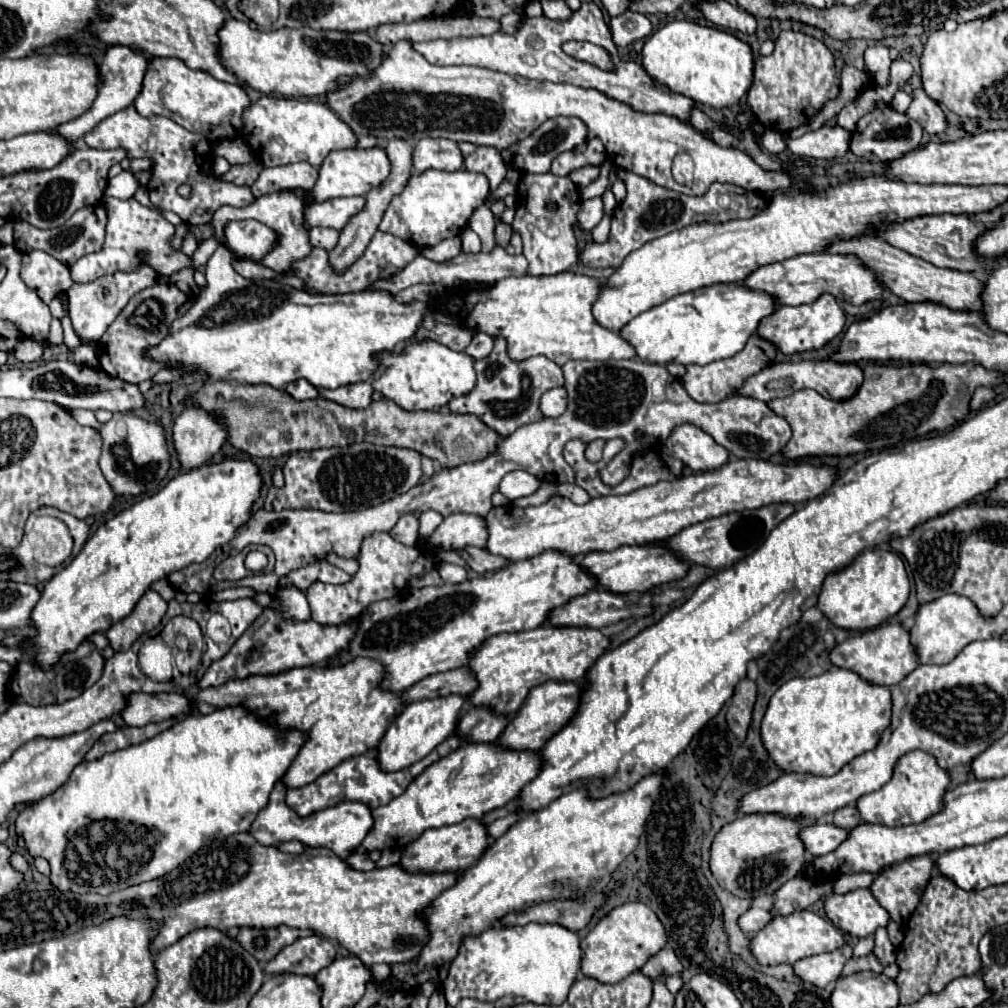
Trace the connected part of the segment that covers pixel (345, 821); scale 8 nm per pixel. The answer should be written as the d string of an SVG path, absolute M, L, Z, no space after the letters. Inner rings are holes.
M278 782L274 786L274 790L270 792L268 806L258 812L256 820L250 826L250 834L258 842L262 842L262 846L276 848L282 842L298 840L304 846L322 846L322 848L334 850L334 854L338 854L338 858L346 858L360 846L360 842L366 838L366 834L372 826L370 808L364 806L362 802L340 802L334 808L326 808L322 812L314 812L314 814L302 818L286 806L284 798L286 798L286 786L282 782Z

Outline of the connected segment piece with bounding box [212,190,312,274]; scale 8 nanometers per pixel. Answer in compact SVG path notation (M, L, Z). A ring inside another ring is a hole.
M274 192L274 194L266 194L266 196L260 196L256 198L250 206L246 208L234 208L234 206L222 206L214 212L214 226L216 226L216 240L218 242L224 242L224 226L226 222L232 222L232 220L258 220L262 224L268 224L270 228L274 228L280 236L280 242L276 244L276 248L262 260L264 266L280 272L280 274L286 274L290 272L290 266L302 258L306 258L312 250L310 242L308 242L308 232L304 230L302 226L302 208L304 208L304 202L300 198L296 198L292 192Z

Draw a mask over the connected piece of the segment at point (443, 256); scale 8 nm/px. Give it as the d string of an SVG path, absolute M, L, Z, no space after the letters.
M454 236L454 238L450 238L450 240L446 240L446 242L440 242L438 246L424 248L422 254L424 254L426 258L434 260L434 262L446 262L446 260L458 256L460 250L462 250L462 240L460 240L460 236Z

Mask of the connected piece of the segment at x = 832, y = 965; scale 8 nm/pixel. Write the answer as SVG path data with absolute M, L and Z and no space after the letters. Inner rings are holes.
M844 944L838 950L802 958L794 962L792 968L794 974L800 976L804 982L810 982L818 988L826 988L832 980L836 980L842 974L842 968L850 958L852 958L852 948Z

